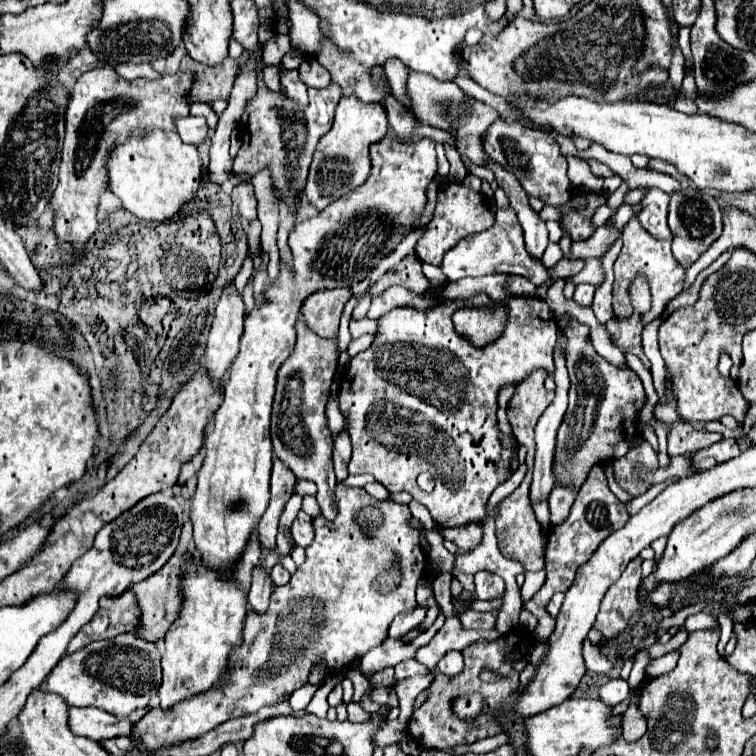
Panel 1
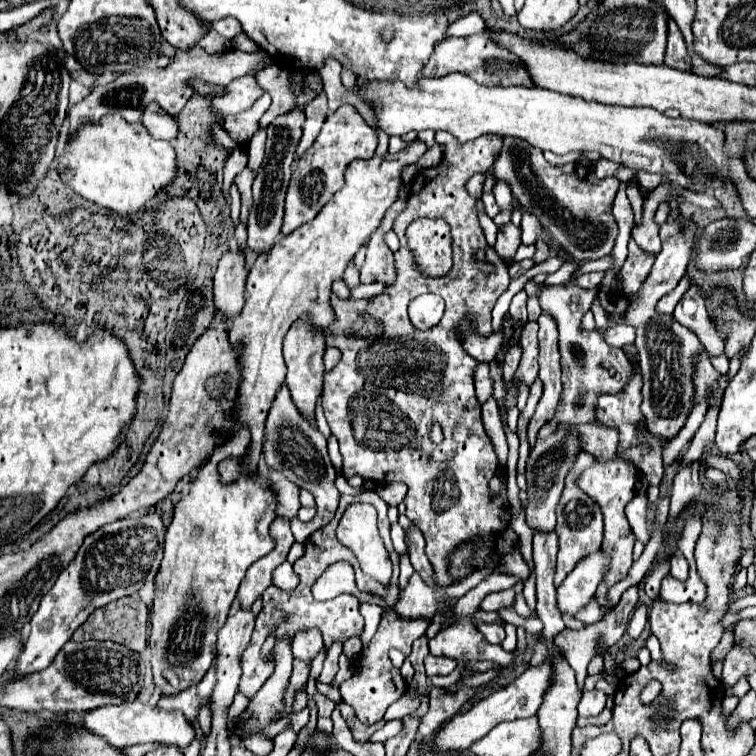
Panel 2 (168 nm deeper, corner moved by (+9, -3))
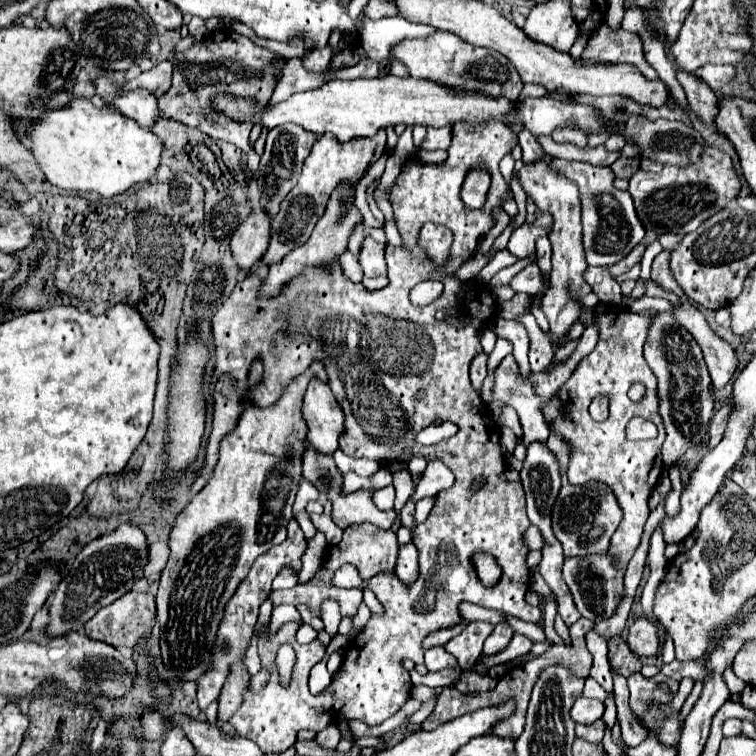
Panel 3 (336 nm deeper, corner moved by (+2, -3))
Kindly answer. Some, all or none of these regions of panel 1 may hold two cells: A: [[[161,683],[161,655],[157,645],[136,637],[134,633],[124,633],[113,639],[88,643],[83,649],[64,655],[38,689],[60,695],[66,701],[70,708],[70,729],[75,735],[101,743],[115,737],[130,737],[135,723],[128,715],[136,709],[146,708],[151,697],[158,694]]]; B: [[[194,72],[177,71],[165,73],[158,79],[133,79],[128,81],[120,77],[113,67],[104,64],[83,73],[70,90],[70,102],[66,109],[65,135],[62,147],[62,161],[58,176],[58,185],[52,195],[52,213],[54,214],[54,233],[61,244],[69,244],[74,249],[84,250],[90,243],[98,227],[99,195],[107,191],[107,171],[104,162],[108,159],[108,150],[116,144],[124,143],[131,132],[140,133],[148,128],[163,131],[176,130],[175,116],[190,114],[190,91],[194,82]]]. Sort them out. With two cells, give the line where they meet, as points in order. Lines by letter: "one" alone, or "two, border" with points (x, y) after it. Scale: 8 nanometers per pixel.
A: two, border (70, 708), (72, 706), (97, 706), (119, 717), (127, 716)
B: one

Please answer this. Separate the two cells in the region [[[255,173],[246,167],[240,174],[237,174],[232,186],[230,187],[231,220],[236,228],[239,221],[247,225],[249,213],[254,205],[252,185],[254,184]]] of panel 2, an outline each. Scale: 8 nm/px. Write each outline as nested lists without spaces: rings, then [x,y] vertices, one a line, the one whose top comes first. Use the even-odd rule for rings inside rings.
[[[246,167],[240,174],[237,174],[234,183],[238,187],[241,198],[240,221],[247,225],[249,222],[249,213],[252,211],[254,205],[252,185],[254,184],[255,173]]]
[[[232,183],[232,186],[230,187],[230,202],[229,202],[229,208],[231,208],[231,220],[233,220],[233,225],[236,228],[240,219],[240,210],[241,210],[241,198],[240,198],[240,192],[238,190],[238,187],[236,186],[236,183]]]

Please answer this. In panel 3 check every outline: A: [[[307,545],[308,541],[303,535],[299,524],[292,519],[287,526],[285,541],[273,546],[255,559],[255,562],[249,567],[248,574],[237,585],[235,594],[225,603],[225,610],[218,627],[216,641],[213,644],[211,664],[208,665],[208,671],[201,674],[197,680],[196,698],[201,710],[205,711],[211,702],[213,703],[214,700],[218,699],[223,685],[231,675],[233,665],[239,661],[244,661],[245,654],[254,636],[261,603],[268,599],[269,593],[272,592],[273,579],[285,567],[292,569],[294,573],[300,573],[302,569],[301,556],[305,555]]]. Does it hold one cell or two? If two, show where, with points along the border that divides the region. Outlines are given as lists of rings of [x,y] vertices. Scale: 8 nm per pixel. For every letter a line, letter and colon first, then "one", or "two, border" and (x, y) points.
A: one

